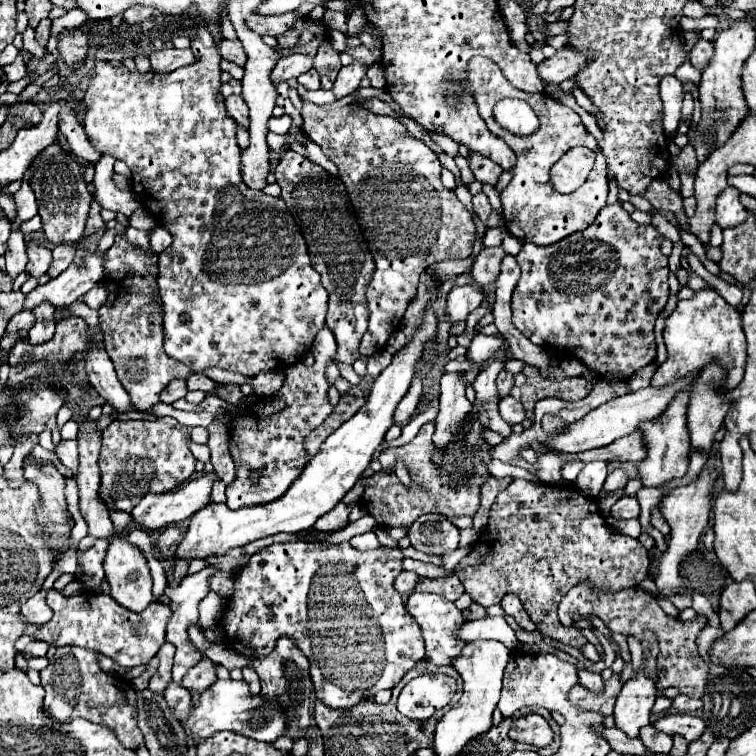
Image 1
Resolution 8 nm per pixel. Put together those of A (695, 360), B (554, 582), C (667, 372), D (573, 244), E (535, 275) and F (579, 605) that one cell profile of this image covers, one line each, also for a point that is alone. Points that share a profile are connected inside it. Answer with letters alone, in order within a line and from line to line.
A C
B
D E
F

